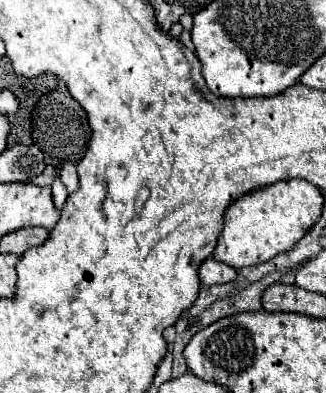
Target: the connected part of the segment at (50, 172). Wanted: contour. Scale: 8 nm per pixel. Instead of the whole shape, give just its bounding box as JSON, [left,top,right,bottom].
[22,165,58,186]

